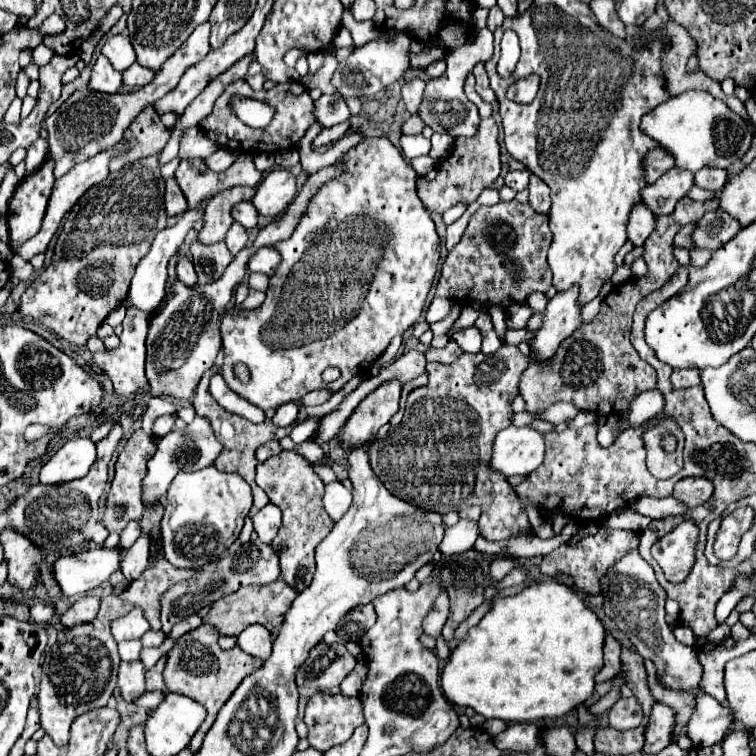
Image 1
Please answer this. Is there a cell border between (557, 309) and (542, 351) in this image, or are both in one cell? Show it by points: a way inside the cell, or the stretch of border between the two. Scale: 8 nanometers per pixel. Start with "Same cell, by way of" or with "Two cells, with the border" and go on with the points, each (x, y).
Same cell, by way of (555, 330)

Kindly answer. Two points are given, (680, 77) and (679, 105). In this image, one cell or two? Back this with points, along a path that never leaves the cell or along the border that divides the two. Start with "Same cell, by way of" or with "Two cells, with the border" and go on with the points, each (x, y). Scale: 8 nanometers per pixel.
Two cells, with the border (671, 96), (679, 96), (684, 92), (688, 92), (688, 90), (703, 90), (723, 100), (736, 114), (745, 119)

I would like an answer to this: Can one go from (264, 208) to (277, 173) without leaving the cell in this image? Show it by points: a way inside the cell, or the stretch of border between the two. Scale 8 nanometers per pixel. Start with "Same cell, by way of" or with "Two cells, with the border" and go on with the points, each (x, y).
Same cell, by way of (274, 191)

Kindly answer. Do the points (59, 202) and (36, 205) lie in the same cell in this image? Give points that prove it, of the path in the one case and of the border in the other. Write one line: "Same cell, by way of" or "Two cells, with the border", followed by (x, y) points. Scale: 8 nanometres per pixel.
Two cells, with the border (16, 247), (23, 245), (24, 242), (33, 238), (40, 231), (55, 179)

